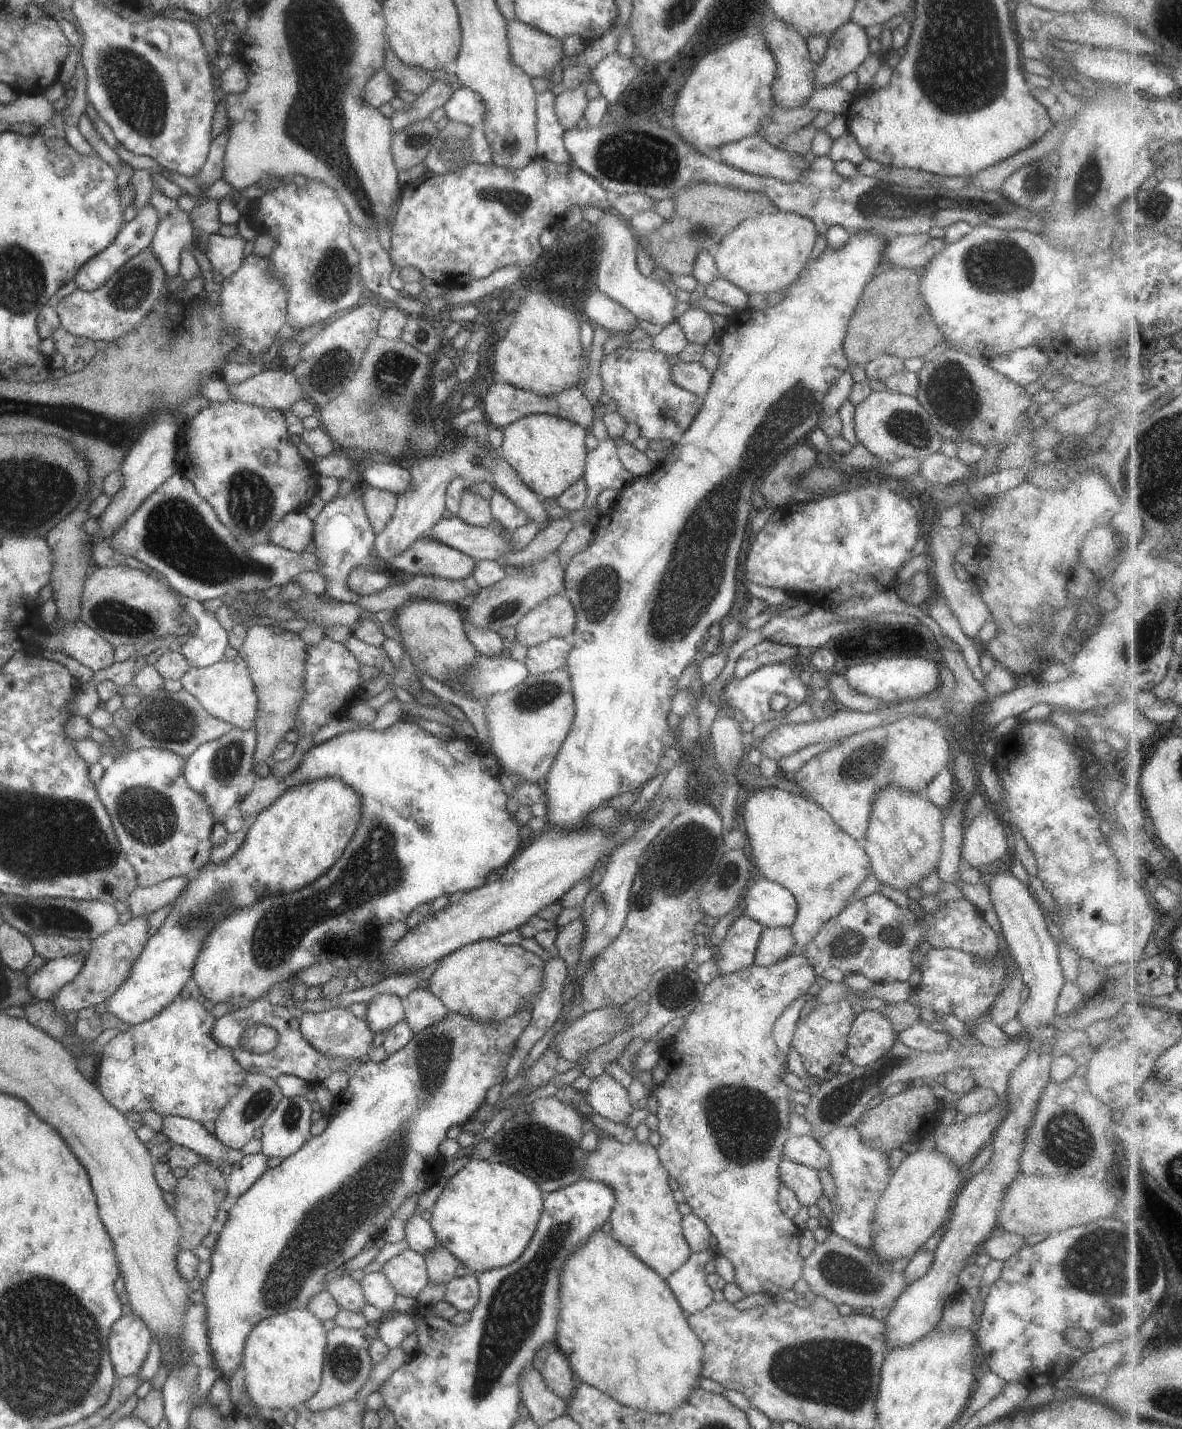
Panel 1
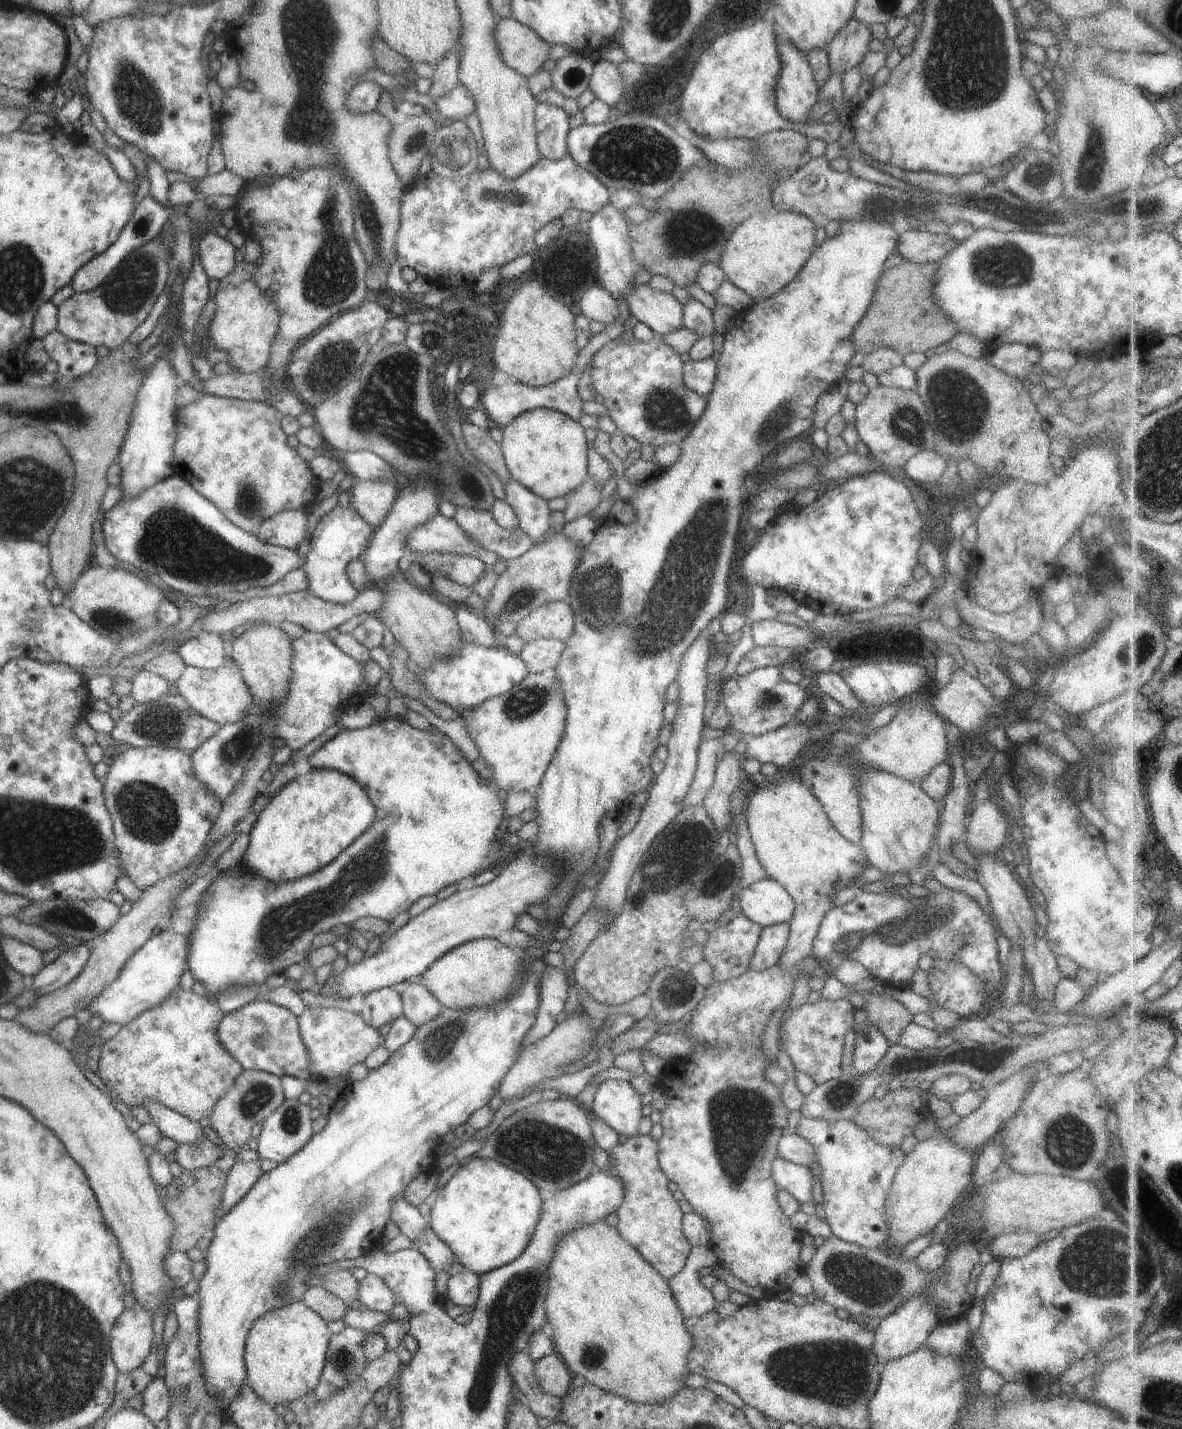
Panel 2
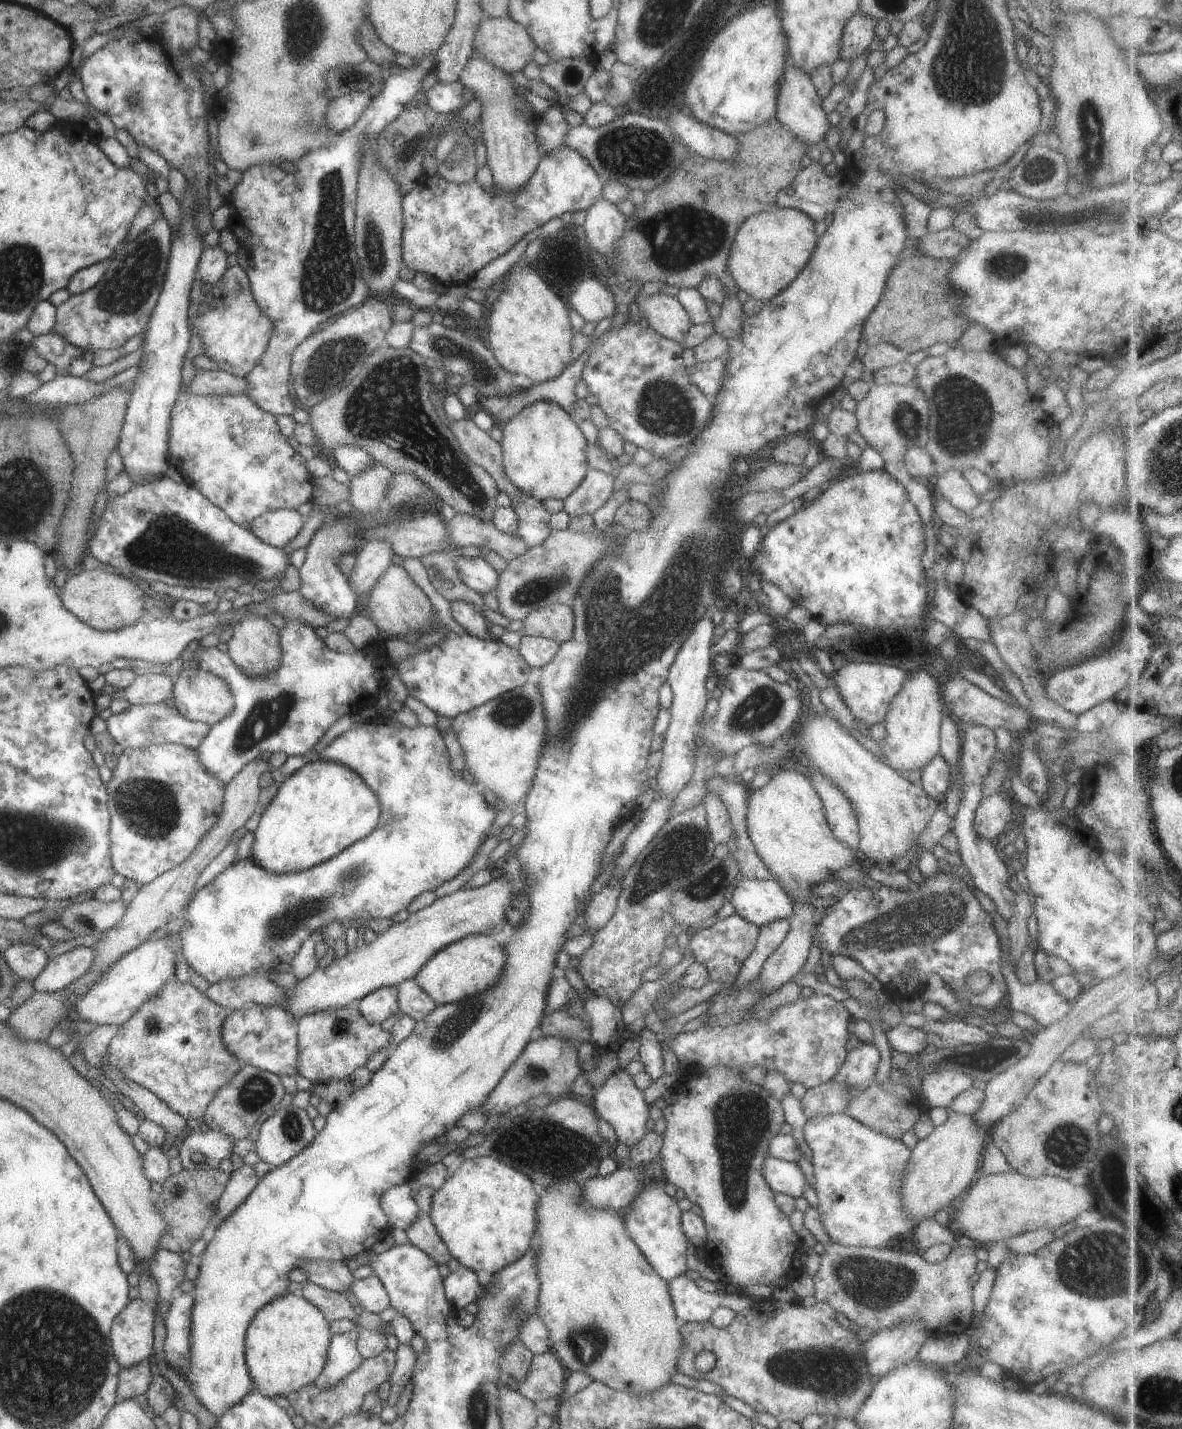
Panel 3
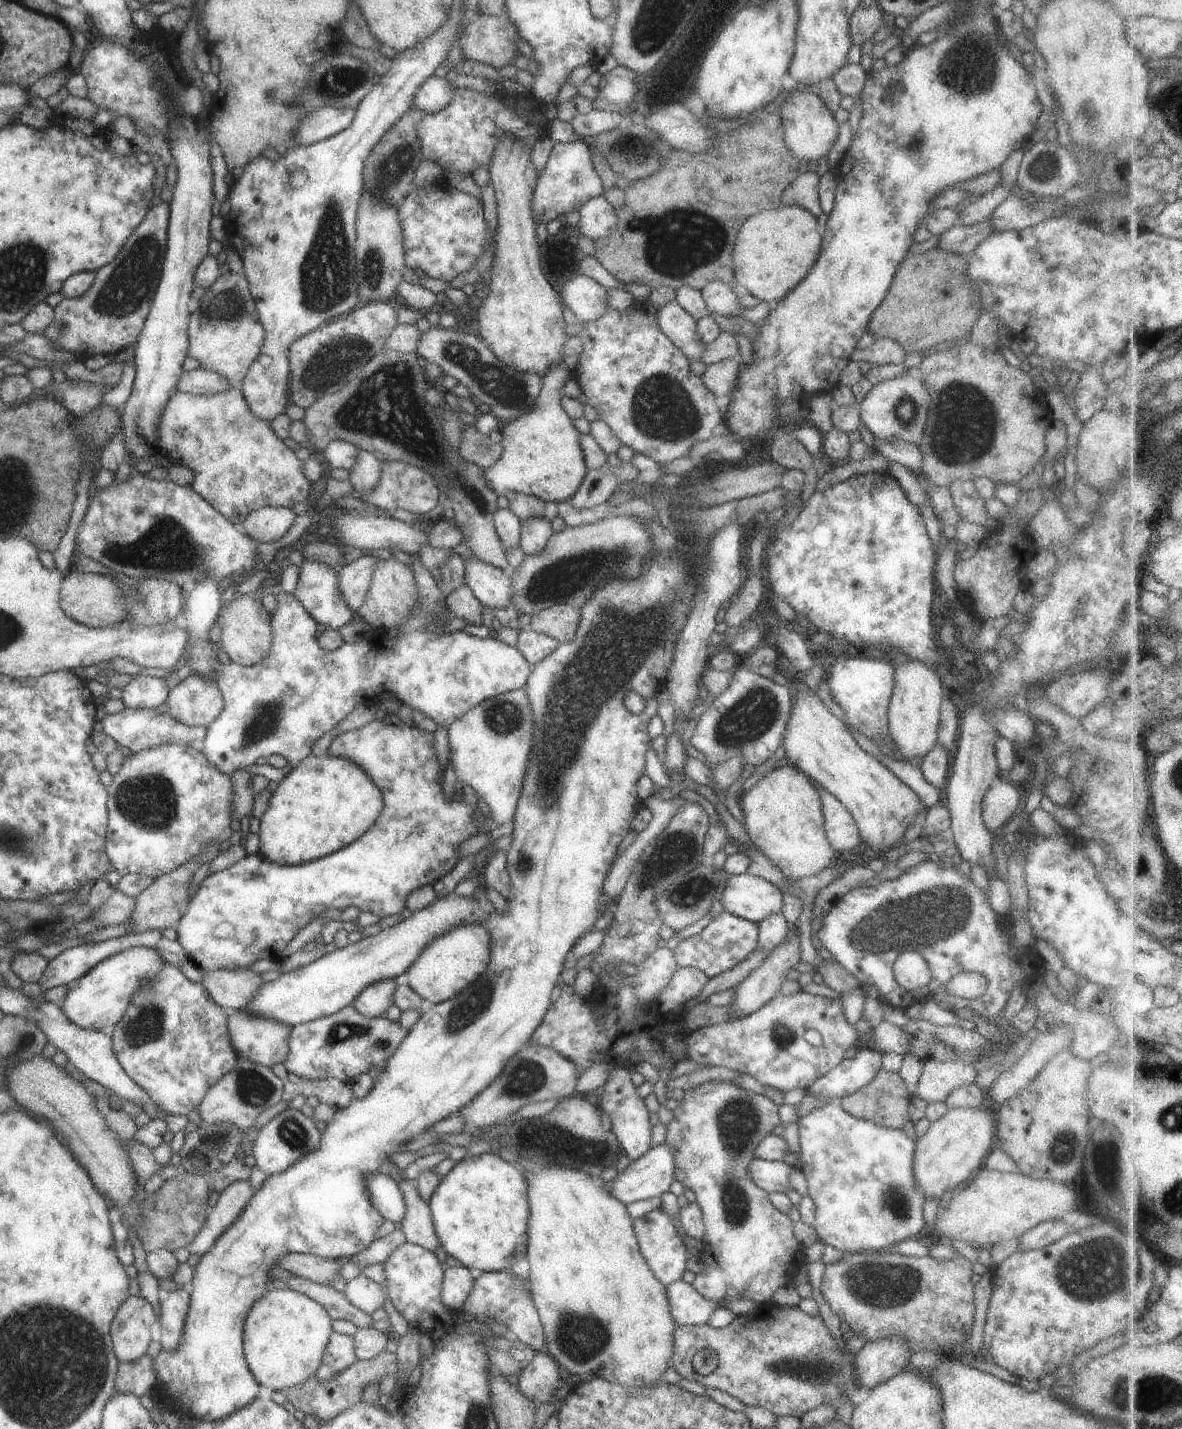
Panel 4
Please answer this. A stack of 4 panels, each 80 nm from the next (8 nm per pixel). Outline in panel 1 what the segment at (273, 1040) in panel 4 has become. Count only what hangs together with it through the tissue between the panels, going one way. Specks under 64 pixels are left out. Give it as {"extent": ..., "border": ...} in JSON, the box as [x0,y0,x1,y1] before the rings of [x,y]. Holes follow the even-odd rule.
{"extent":[201,998,531,1380],"border":[[[258,998],[252,1003],[245,1004],[240,1007],[233,1007],[229,1012],[217,1018],[211,1028],[211,1038],[221,1047],[229,1048],[232,1058],[239,1064],[239,1067],[245,1072],[253,1072],[263,1074],[269,1078],[277,1078],[280,1075],[291,1075],[301,1078],[309,1085],[319,1084],[322,1076],[336,1070],[346,1072],[349,1082],[347,1087],[341,1090],[340,1094],[334,1098],[331,1113],[327,1119],[327,1126],[323,1132],[317,1136],[310,1137],[301,1148],[287,1158],[280,1160],[275,1168],[266,1169],[259,1179],[246,1191],[238,1197],[233,1208],[228,1211],[227,1218],[223,1222],[223,1226],[215,1237],[215,1244],[211,1247],[211,1258],[209,1260],[209,1274],[201,1280],[201,1288],[203,1294],[203,1306],[205,1306],[205,1328],[207,1328],[207,1344],[209,1344],[209,1356],[215,1369],[219,1370],[218,1377],[229,1380],[240,1368],[241,1354],[243,1352],[244,1343],[257,1322],[264,1320],[271,1314],[285,1312],[285,1310],[294,1310],[295,1308],[305,1308],[305,1304],[309,1302],[309,1296],[313,1296],[315,1292],[325,1290],[325,1286],[331,1277],[331,1271],[337,1269],[341,1264],[346,1263],[349,1259],[357,1255],[362,1248],[369,1242],[379,1236],[384,1228],[387,1219],[394,1213],[401,1203],[407,1198],[427,1190],[433,1186],[438,1180],[444,1167],[444,1160],[439,1152],[439,1146],[445,1138],[446,1131],[452,1126],[463,1125],[465,1122],[473,1118],[473,1114],[484,1103],[486,1091],[493,1085],[502,1084],[505,1078],[505,1066],[509,1062],[509,1058],[513,1052],[519,1034],[529,1024],[531,1012],[527,1008],[519,1008],[517,1012],[511,1012],[511,1016],[507,1016],[505,1020],[473,1020],[473,1018],[460,1017],[453,1012],[447,1012],[447,1016],[429,1026],[423,1028],[419,1032],[413,1033],[413,1037],[405,1046],[397,1050],[394,1054],[387,1055],[380,1062],[370,1062],[366,1059],[362,1060],[331,1060],[329,1056],[321,1056],[319,1052],[315,1052],[309,1044],[305,1043],[298,1030],[298,1018],[296,1013],[289,1007],[275,1006],[269,1001]],[[253,1025],[263,1025],[275,1030],[277,1033],[277,1042],[269,1052],[263,1054],[253,1054],[243,1050],[239,1046],[239,1038],[241,1033]]]}

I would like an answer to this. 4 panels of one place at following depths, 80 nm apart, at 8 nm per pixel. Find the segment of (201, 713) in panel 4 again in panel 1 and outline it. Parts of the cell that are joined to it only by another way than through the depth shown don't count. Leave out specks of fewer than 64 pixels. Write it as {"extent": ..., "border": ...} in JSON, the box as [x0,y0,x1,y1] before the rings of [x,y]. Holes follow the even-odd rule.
{"extent":[179,656,257,730],"border":[[[235,656],[233,660],[224,660],[220,657],[219,661],[207,667],[189,667],[179,678],[181,690],[185,690],[201,710],[205,710],[209,716],[223,720],[234,727],[247,730],[254,726],[256,718],[257,704],[253,684],[247,676],[245,662]]]}

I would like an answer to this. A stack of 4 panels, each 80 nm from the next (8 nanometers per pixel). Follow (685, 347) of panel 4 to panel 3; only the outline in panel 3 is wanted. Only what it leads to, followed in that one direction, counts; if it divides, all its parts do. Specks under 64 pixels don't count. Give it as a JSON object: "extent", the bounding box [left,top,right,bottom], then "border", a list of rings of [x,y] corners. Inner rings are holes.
{"extent":[633,291,690,344],"border":[[[661,291],[633,302],[634,318],[643,318],[653,332],[679,344],[690,328],[689,318],[681,304]]]}

